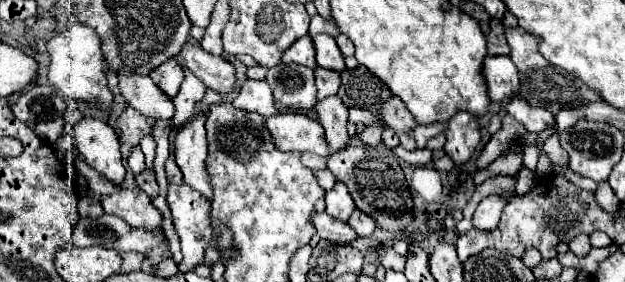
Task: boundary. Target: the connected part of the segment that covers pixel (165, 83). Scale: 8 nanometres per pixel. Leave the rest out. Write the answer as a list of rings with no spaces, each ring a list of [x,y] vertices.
[[[169,58],[165,64],[161,64],[159,68],[151,72],[151,78],[169,98],[175,98],[185,76],[183,76],[183,68],[179,66],[179,62],[175,58]]]

